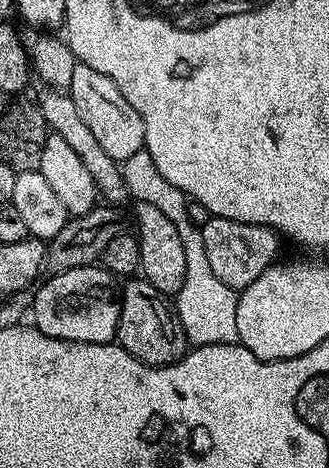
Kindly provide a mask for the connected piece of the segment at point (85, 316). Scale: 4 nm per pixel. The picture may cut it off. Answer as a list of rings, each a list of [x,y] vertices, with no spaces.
[[[89,264],[83,268],[53,273],[49,279],[47,284],[39,283],[34,292],[33,327],[52,338],[85,344],[109,344],[112,338],[117,337],[120,284],[113,272],[106,267]]]

